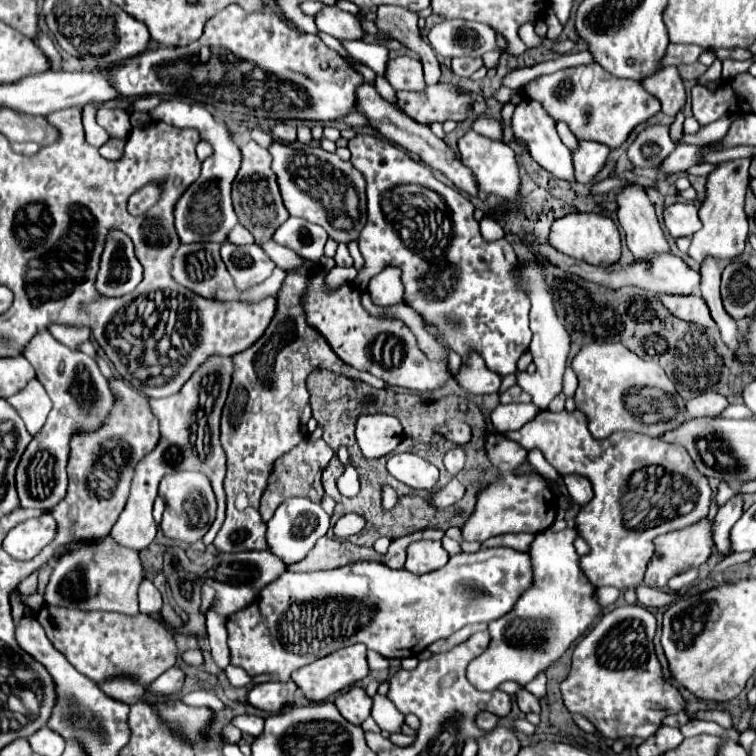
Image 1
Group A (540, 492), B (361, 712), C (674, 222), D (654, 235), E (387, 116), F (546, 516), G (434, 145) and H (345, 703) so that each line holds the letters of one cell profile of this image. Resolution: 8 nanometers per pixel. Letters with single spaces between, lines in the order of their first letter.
A F
B H
C
D
E G

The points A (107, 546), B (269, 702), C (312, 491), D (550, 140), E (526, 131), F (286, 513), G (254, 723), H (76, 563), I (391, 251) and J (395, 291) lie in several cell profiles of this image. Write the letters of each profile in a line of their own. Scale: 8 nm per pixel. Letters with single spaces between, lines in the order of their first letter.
A H
B
C
D E
F
G
I
J

